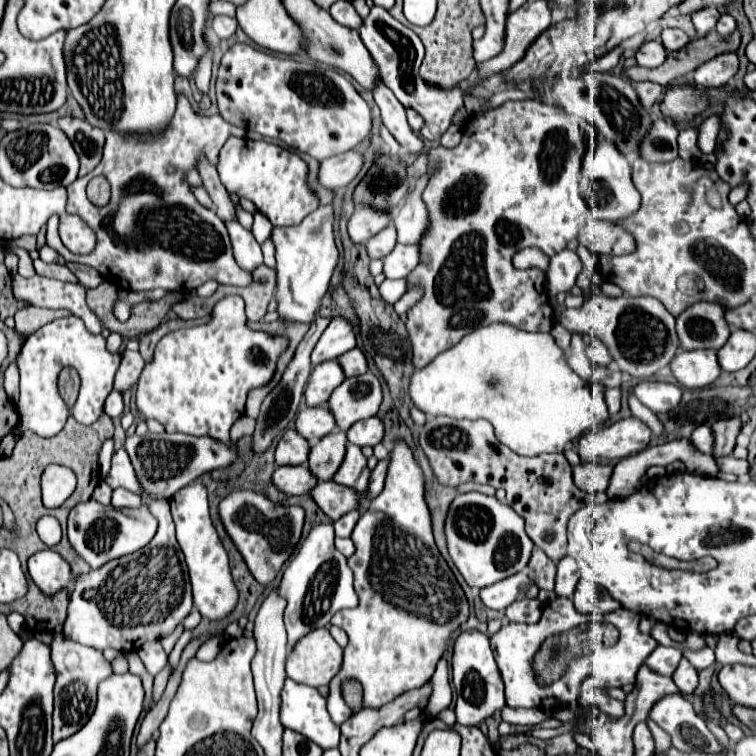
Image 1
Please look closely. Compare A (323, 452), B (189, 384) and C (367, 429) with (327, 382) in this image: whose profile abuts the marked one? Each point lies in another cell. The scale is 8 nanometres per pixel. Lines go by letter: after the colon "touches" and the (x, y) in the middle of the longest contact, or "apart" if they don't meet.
A: apart
B: apart
C: apart

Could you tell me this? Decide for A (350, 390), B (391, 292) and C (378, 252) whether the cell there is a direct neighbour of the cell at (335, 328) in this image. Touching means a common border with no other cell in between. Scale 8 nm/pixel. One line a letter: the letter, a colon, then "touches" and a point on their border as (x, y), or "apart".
A: apart
B: apart
C: apart

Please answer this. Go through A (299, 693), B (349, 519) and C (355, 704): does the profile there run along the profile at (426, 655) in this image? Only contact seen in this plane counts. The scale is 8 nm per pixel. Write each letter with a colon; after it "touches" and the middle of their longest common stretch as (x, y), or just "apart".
A: touches (329, 713)
B: touches (355, 524)
C: touches (342, 694)

